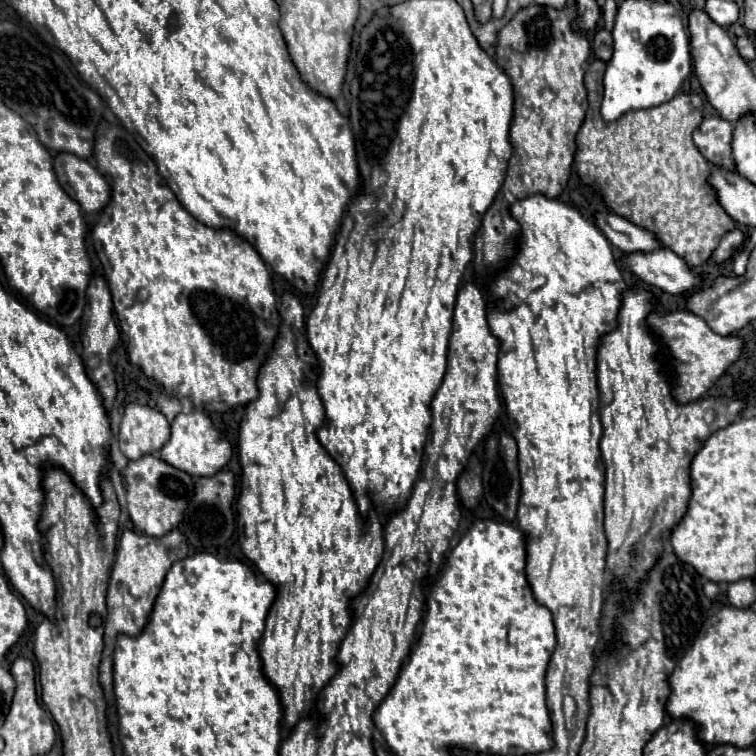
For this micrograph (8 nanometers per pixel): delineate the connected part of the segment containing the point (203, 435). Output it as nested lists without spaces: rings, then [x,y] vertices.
[[[205,412],[177,414],[171,424],[171,438],[161,448],[161,460],[173,464],[177,470],[189,472],[189,476],[215,476],[231,458],[229,442],[213,428],[211,418]]]

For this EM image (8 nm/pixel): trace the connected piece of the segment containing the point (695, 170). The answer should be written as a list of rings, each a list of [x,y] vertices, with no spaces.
[[[603,60],[591,62],[585,74],[589,110],[575,138],[579,178],[585,184],[597,184],[615,214],[655,232],[689,266],[705,264],[721,236],[735,228],[735,222],[721,208],[709,184],[711,166],[691,140],[693,130],[703,120],[701,98],[697,94],[677,94],[661,106],[627,112],[615,122],[605,122],[599,114],[603,74]]]

